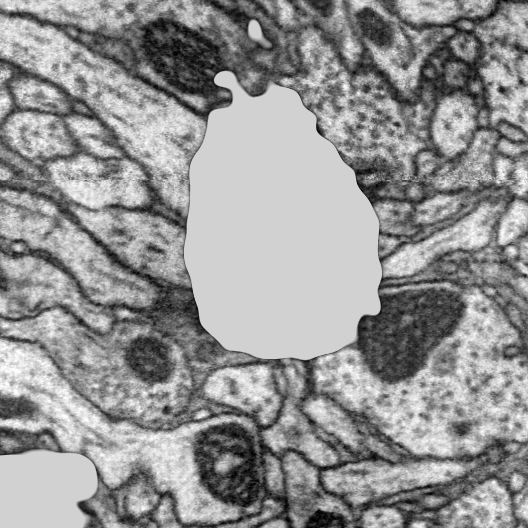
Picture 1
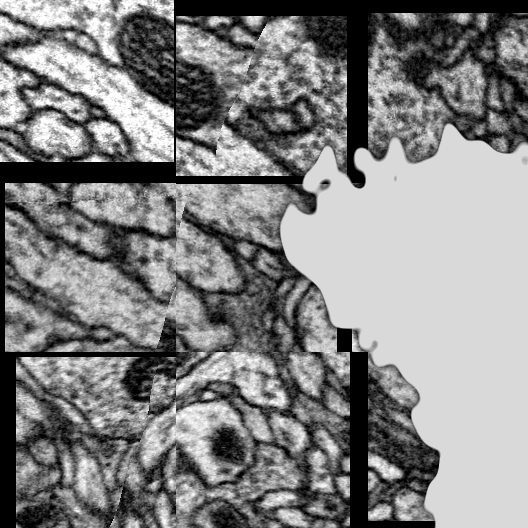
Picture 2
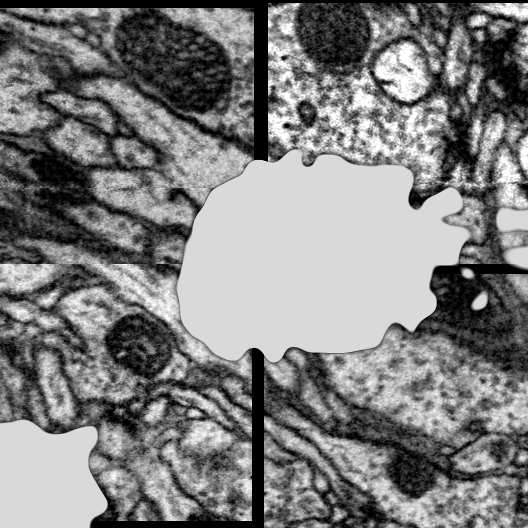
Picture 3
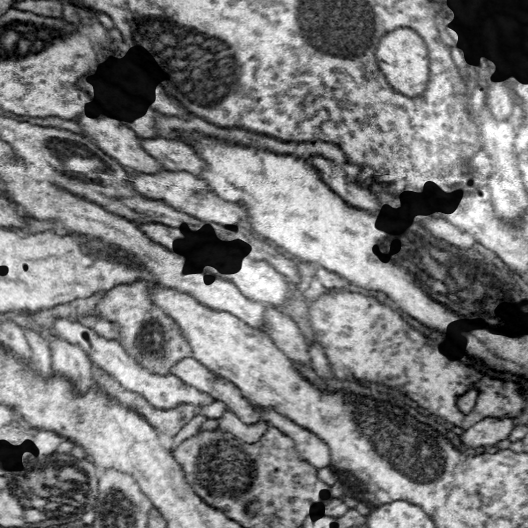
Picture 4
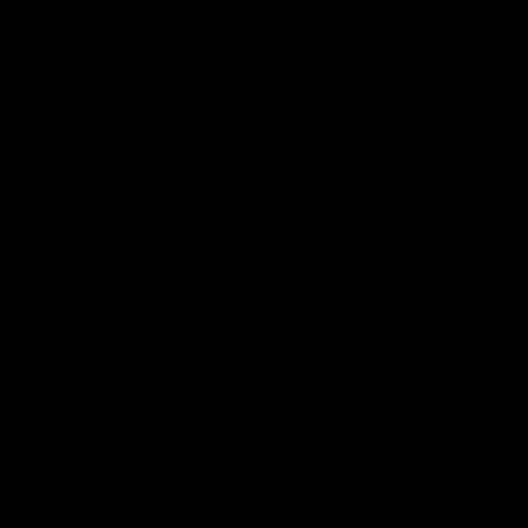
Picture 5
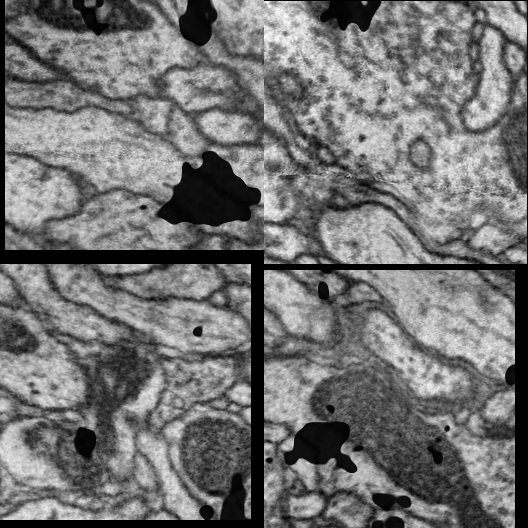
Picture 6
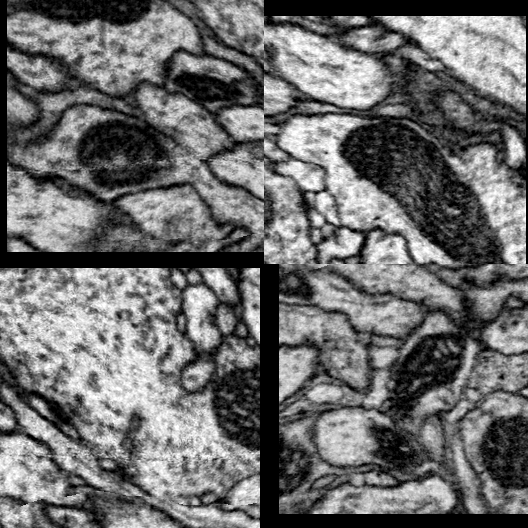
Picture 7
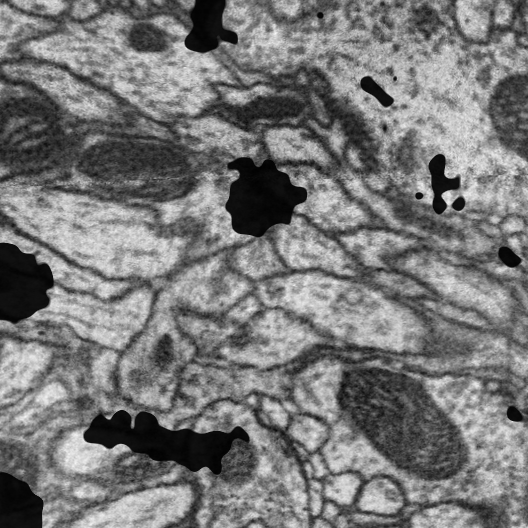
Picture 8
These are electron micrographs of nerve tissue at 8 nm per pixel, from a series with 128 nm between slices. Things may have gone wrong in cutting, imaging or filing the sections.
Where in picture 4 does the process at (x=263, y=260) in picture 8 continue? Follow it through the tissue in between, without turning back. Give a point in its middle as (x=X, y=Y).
(x=157, y=341)

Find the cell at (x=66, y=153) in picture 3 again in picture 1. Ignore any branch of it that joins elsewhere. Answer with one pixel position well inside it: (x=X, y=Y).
(x=36, y=136)

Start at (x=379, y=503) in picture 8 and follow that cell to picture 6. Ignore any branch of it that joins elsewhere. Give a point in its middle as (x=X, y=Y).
(x=349, y=511)

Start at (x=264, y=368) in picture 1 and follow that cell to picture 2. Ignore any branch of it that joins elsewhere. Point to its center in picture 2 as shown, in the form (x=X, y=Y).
(x=254, y=373)

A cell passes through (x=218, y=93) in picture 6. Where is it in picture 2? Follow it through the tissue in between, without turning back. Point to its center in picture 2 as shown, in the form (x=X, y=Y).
(x=46, y=97)

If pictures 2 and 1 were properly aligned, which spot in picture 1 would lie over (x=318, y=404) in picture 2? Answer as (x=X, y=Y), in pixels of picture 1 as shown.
(x=317, y=422)

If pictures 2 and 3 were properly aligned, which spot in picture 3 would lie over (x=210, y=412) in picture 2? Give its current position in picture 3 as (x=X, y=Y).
(x=198, y=428)

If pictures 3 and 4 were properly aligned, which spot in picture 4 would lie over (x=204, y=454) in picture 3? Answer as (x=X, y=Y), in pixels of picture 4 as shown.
(x=214, y=464)

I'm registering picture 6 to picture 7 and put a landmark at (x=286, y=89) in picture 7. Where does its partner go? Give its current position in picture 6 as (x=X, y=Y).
(x=277, y=340)

